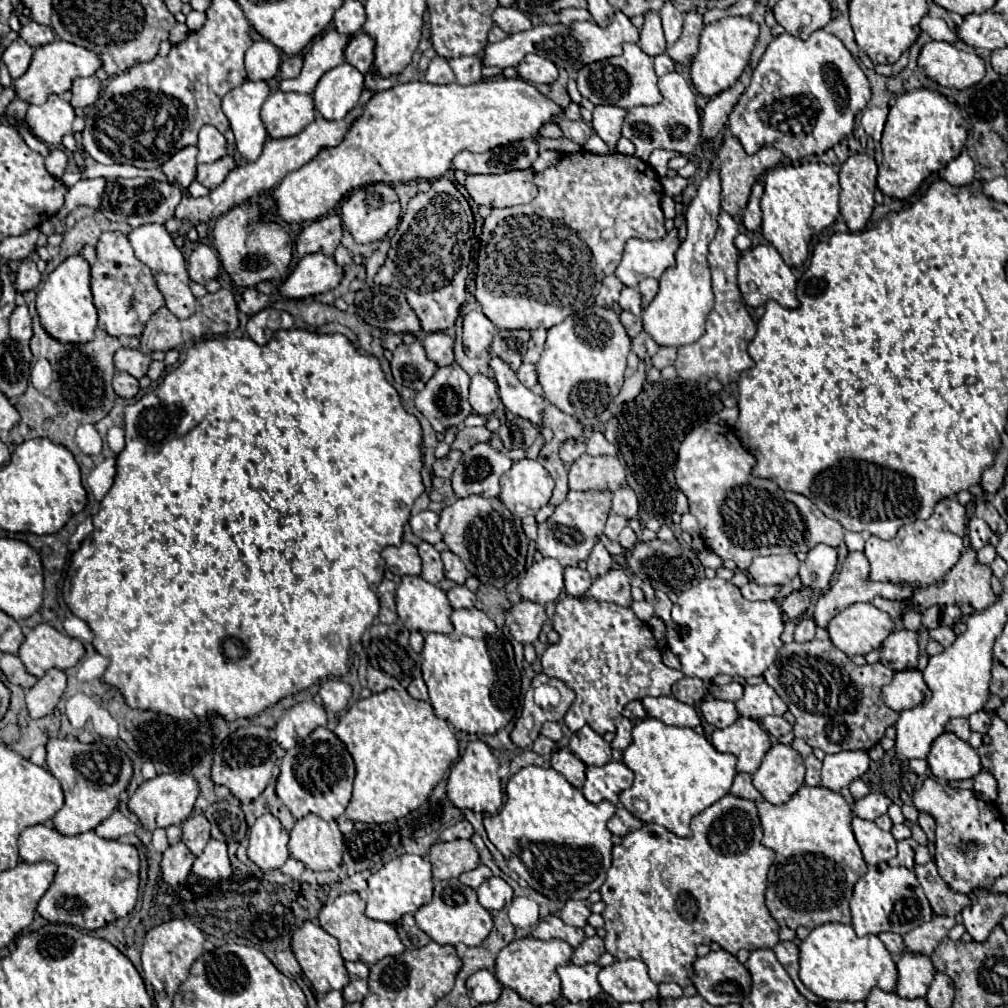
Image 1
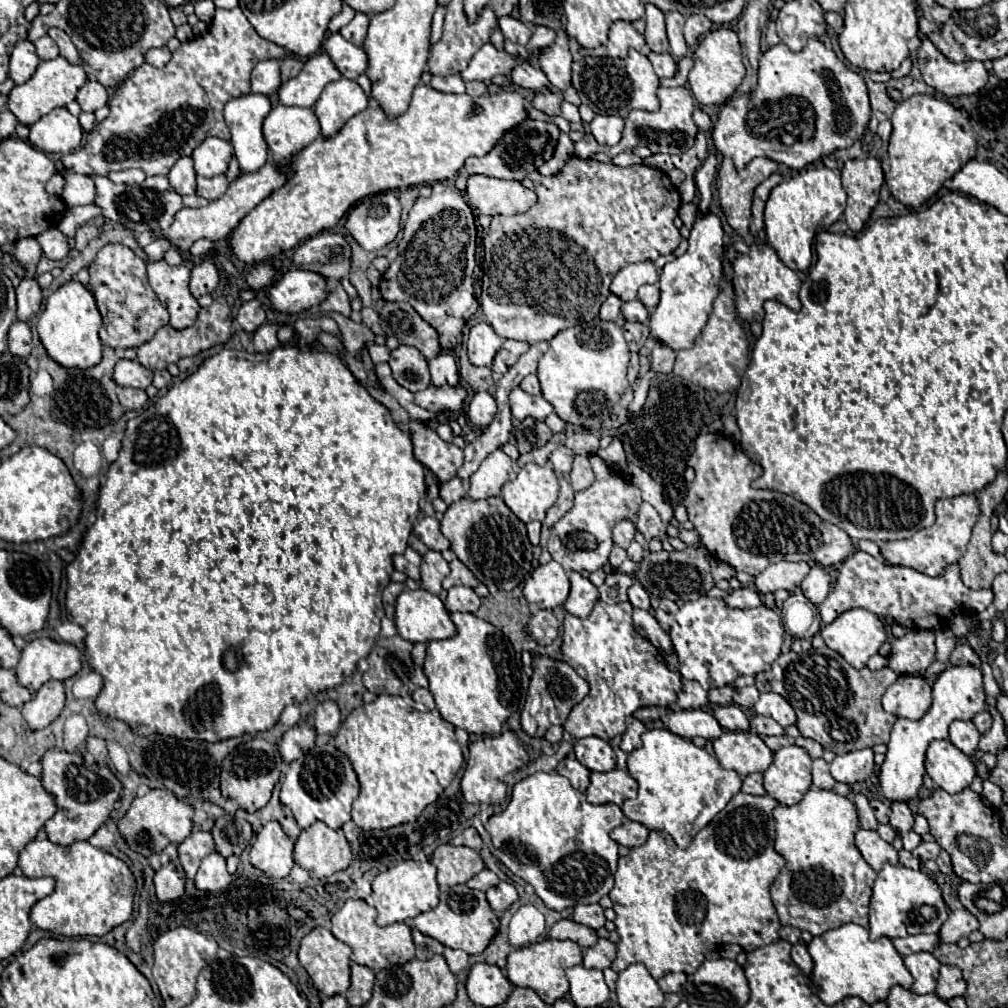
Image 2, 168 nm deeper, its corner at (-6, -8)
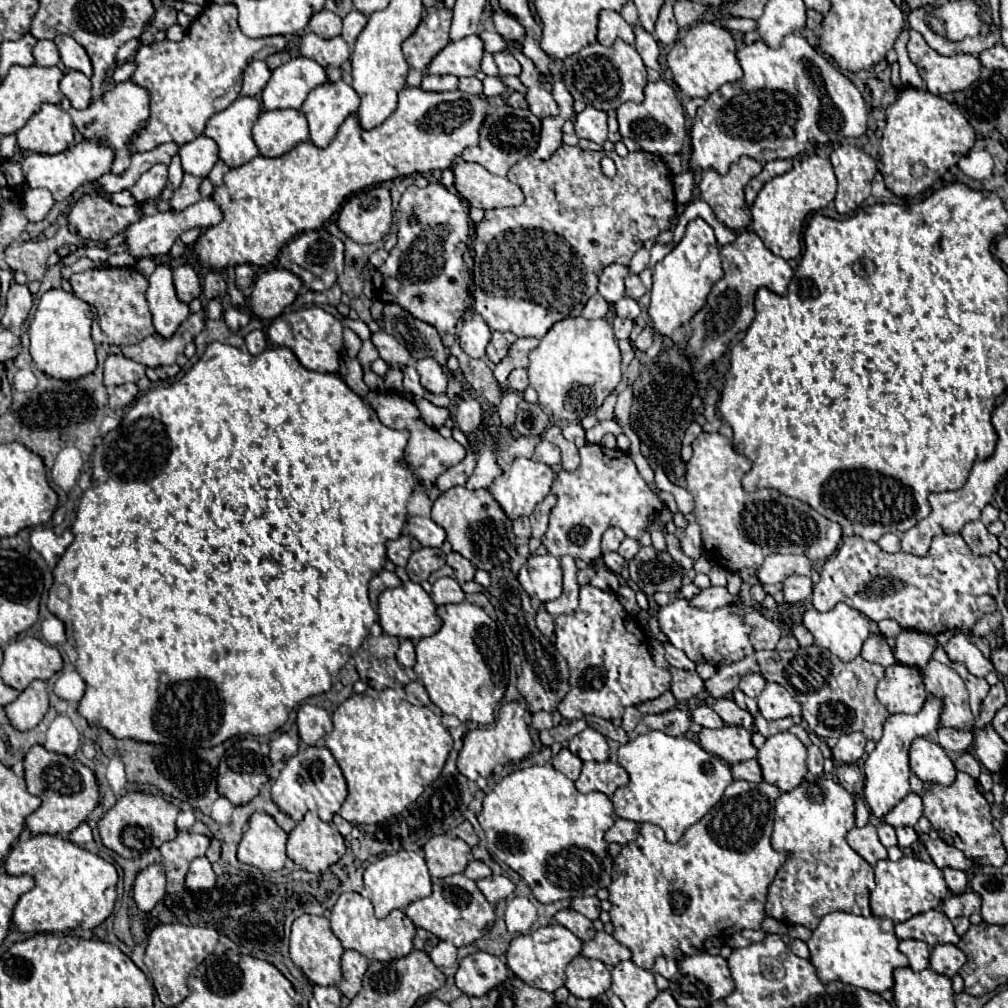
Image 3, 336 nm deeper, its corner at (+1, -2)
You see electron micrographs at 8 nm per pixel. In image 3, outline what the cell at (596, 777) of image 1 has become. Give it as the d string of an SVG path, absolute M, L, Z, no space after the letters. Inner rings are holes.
M583 762L581 776L575 782L579 792L603 792L609 798L629 782L629 774L613 762Z

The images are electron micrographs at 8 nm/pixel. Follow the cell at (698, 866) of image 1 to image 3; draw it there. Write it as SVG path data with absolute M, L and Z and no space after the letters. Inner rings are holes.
M745 780L733 782L733 784L725 790L723 798L721 798L699 822L695 822L695 824L681 836L679 842L675 842L675 844L667 842L665 836L663 836L663 830L661 830L659 826L655 826L655 824L641 824L641 832L639 832L637 840L635 840L635 842L629 842L629 844L625 844L625 846L621 848L621 852L613 858L613 874L611 874L613 878L611 878L611 884L607 886L607 890L609 890L609 902L611 902L611 906L613 906L613 908L609 910L609 916L611 916L611 922L613 922L613 926L615 926L615 932L613 932L615 940L631 950L631 960L633 960L637 966L641 966L641 968L645 968L645 970L651 970L651 966L653 966L653 962L655 962L657 956L665 956L665 958L673 958L673 960L681 960L683 956L691 956L691 954L703 950L705 940L711 938L711 936L733 936L733 934L737 934L737 932L741 932L741 930L745 930L745 928L761 930L761 922L765 920L767 888L769 888L769 884L773 882L777 870L783 866L783 862L785 862L785 858L787 858L785 854L775 852L773 846L771 846L771 842L769 842L771 832L773 832L773 812L775 812L773 806L775 806L775 800L777 800L779 794L781 794L781 790L779 790L777 786L773 786L773 784L767 784L767 782L759 782L759 784L745 782Z

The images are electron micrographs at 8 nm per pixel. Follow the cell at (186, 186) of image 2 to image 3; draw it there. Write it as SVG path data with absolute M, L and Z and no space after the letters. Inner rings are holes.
M173 156L171 158L171 164L169 164L169 186L173 190L177 190L181 186L181 178L183 178L183 168L181 168L181 160L179 156Z

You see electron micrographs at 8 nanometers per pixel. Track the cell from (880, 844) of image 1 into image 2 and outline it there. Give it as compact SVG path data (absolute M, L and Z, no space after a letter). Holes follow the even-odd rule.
M860 828L856 832L856 848L864 856L864 860L878 872L884 862L888 864L898 864L898 852L894 850L892 844L882 840L878 832L874 830L864 830Z

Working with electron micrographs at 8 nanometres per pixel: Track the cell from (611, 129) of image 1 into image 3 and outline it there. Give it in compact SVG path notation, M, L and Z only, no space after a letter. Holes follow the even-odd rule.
M587 106L575 116L575 134L595 144L603 144L607 140L607 114Z

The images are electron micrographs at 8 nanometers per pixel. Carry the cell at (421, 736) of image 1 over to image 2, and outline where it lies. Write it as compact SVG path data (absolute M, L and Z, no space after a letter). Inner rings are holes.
M386 694L346 716L336 734L336 748L350 760L360 782L360 796L352 804L352 822L360 830L414 822L444 792L464 762L450 722L436 710L420 712L400 696Z

